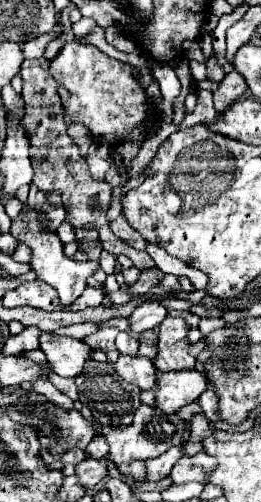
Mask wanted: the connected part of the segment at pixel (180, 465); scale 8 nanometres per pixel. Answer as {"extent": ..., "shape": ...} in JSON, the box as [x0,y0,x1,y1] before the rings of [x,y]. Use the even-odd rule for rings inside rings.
{"extent":[170,452,216,484],"shape":[[[200,452],[192,458],[182,456],[176,466],[170,472],[170,478],[174,480],[174,484],[186,484],[186,482],[204,482],[208,480],[208,474],[216,468],[216,458],[208,456],[206,452]]]}

